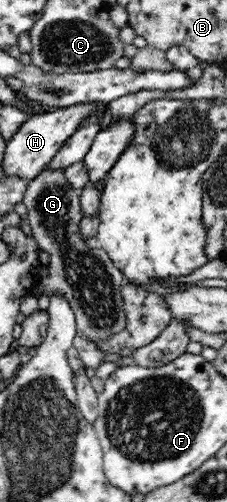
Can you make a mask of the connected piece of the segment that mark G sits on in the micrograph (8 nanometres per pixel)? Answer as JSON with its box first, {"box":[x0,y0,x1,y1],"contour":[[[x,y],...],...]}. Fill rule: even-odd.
{"box":[22,168,126,344],"contour":[[[43,168],[38,176],[35,176],[25,190],[22,203],[27,207],[26,220],[31,227],[32,238],[36,241],[39,251],[49,253],[49,264],[41,268],[42,277],[38,283],[43,286],[45,296],[63,296],[67,304],[71,306],[75,314],[77,334],[81,334],[87,340],[97,344],[101,341],[113,338],[125,330],[126,312],[122,297],[122,288],[125,285],[124,275],[115,268],[109,254],[100,248],[89,248],[85,240],[79,238],[79,223],[84,218],[81,204],[79,203],[80,192],[65,178],[61,168]]]}

